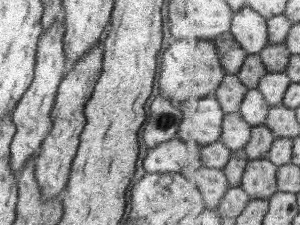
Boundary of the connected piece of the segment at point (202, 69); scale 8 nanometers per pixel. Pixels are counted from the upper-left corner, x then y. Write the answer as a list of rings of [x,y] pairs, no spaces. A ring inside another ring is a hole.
[[[168,39],[160,55],[157,84],[160,94],[178,105],[189,99],[201,100],[215,96],[228,73],[213,39]]]

